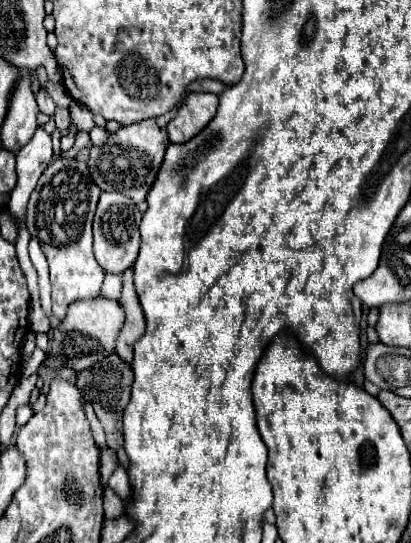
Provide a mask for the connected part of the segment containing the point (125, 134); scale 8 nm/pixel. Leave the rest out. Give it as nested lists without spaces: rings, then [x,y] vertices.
[[[176,109],[154,117],[148,121],[138,121],[128,127],[120,127],[116,133],[108,137],[108,141],[102,147],[92,147],[88,167],[92,179],[98,183],[102,191],[118,191],[126,197],[130,197],[134,203],[144,201],[148,189],[154,183],[154,177],[158,173],[158,167],[164,159],[164,151],[168,147],[168,135],[166,135],[166,123],[174,117]]]

